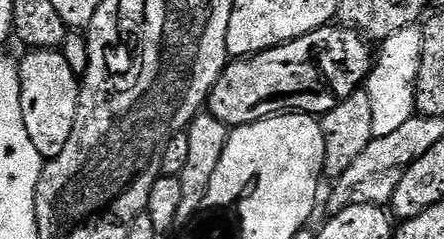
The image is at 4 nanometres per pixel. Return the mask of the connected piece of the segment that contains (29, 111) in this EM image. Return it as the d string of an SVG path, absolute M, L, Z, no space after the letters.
M30 49L26 58L21 58L18 66L20 75L20 107L24 111L24 127L28 127L28 135L32 139L36 151L40 151L43 159L52 159L64 151L68 143L68 135L72 135L72 127L76 123L78 110L79 74L68 67L68 59L57 49Z

